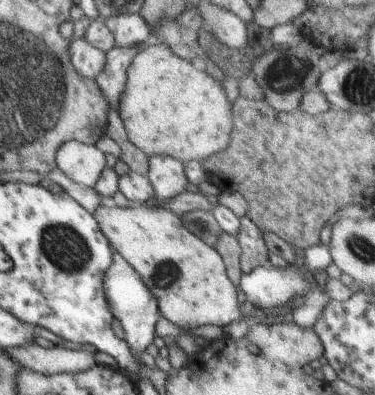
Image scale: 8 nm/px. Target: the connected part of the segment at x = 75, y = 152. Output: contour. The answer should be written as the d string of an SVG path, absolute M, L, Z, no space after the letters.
M64 142L56 154L56 165L74 183L93 188L107 166L107 157L95 145Z

